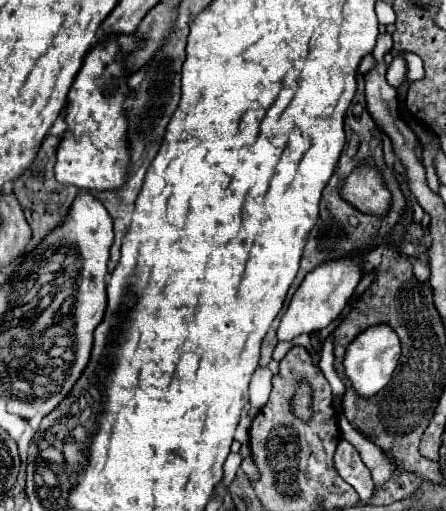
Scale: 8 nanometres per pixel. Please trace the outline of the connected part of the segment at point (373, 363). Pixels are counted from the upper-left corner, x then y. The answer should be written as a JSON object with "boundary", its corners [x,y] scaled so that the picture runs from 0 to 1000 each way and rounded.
{"boundary":[[[834,638],[816,650],[807,650],[789,673],[780,673],[780,689],[771,693],[771,740],[789,751],[798,771],[812,779],[830,779],[834,771],[852,767],[879,740],[897,701],[897,661],[888,661],[888,650],[879,650],[879,638]]]}

